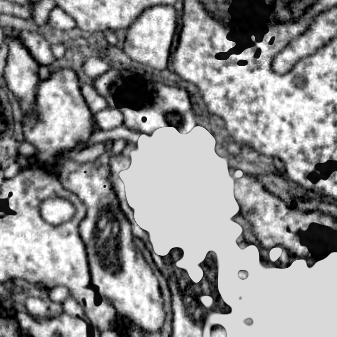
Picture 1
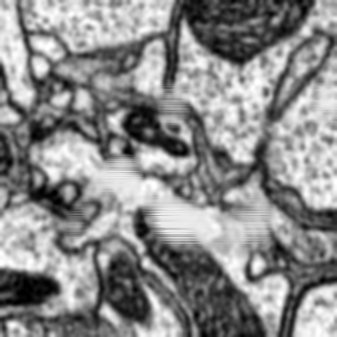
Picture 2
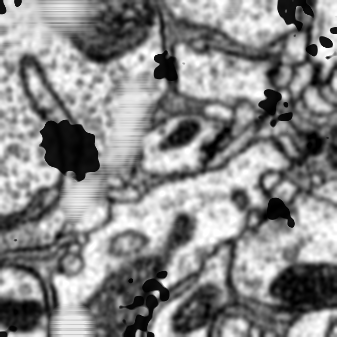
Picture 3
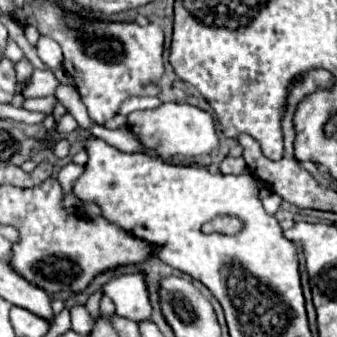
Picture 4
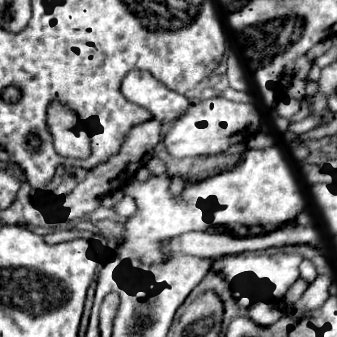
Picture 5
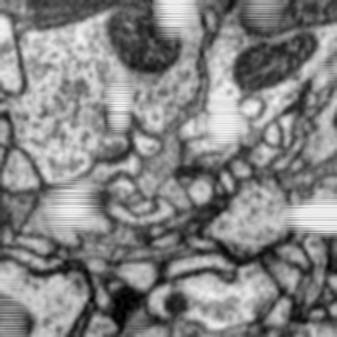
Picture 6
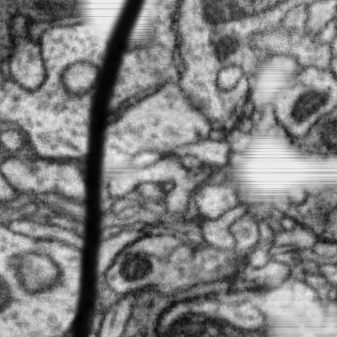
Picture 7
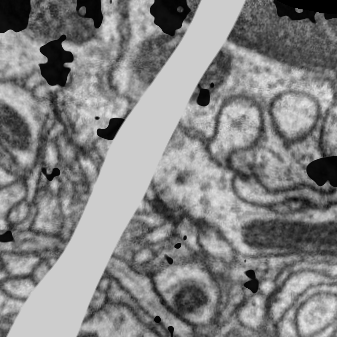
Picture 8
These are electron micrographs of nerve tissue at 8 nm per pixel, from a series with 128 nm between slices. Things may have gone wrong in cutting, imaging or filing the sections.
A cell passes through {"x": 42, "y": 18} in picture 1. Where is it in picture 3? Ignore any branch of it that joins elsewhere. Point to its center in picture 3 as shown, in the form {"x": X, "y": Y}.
{"x": 303, "y": 74}

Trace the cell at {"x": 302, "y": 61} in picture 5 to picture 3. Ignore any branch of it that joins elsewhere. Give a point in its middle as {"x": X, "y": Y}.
{"x": 294, "y": 44}

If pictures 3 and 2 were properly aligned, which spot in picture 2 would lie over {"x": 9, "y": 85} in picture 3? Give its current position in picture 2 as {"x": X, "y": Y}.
{"x": 327, "y": 85}

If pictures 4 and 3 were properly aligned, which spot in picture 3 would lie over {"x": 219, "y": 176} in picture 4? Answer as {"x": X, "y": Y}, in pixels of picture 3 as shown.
{"x": 131, "y": 197}

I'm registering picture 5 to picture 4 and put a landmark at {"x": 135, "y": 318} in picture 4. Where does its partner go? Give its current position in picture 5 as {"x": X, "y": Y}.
{"x": 267, "y": 316}

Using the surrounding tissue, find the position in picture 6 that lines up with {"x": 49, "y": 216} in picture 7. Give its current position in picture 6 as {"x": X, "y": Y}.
{"x": 45, "y": 233}

